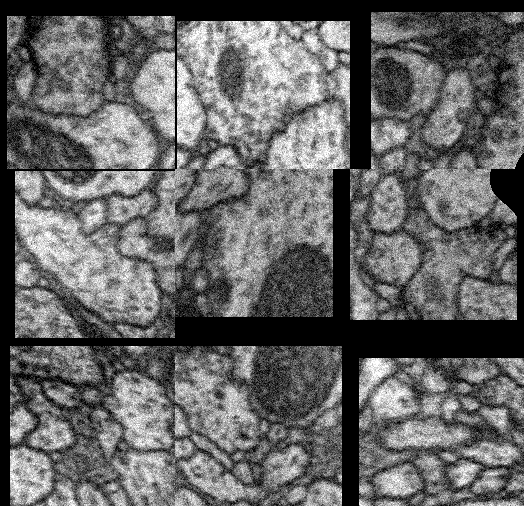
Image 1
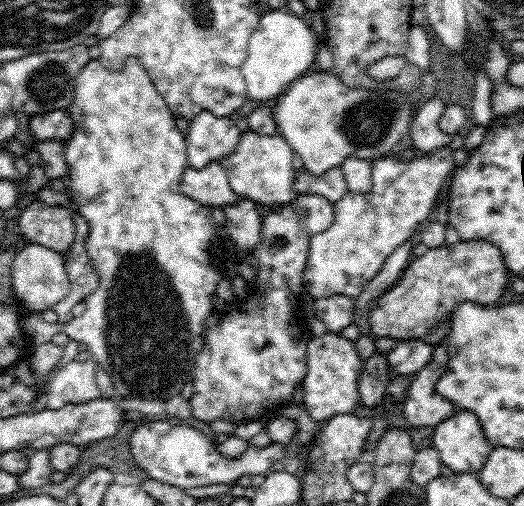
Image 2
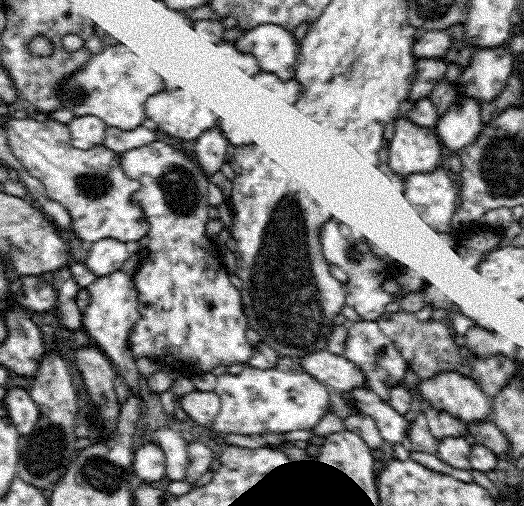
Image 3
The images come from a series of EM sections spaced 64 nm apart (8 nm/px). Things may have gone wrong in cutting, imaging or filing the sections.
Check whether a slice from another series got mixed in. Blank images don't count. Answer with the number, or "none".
none

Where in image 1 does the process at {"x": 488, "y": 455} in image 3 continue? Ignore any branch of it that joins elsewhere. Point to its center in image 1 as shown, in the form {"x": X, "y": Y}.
{"x": 519, "y": 482}

